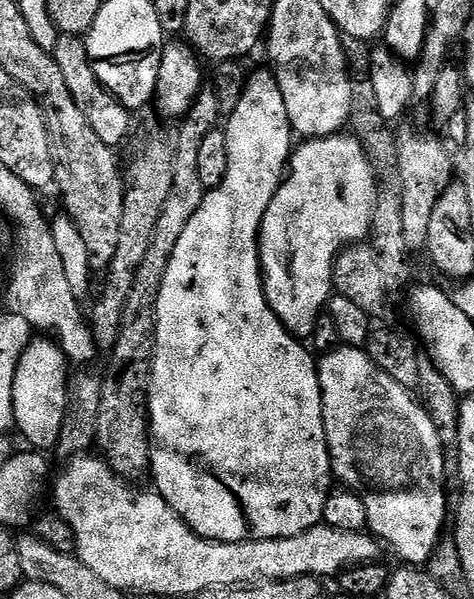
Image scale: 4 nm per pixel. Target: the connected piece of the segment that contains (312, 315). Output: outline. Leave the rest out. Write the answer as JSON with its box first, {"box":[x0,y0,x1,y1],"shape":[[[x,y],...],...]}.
{"box":[259,133,375,339],"shape":[[[342,133],[328,138],[308,138],[292,149],[286,174],[259,227],[259,265],[269,308],[297,339],[310,339],[320,314],[333,293],[335,260],[344,246],[364,241],[371,233],[375,208],[375,173],[361,152],[343,154]]]}

